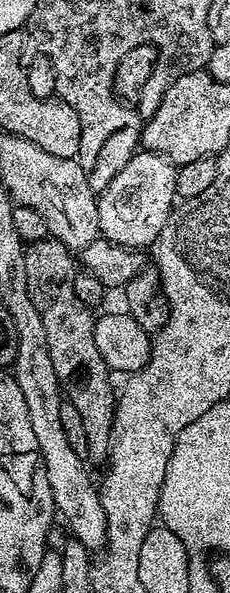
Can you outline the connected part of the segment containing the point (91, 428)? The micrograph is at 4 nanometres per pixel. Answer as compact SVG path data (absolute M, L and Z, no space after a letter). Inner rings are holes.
M50 236L42 238L27 246L25 273L29 279L29 300L33 300L33 308L37 308L37 313L41 315L41 324L45 324L45 340L49 343L53 372L57 372L64 395L73 408L81 412L81 424L85 424L86 457L92 463L106 463L111 452L111 429L115 423L117 394L114 389L111 391L112 371L101 360L97 340L93 340L96 315L92 307L77 300L76 255L65 244L61 244L61 240Z

